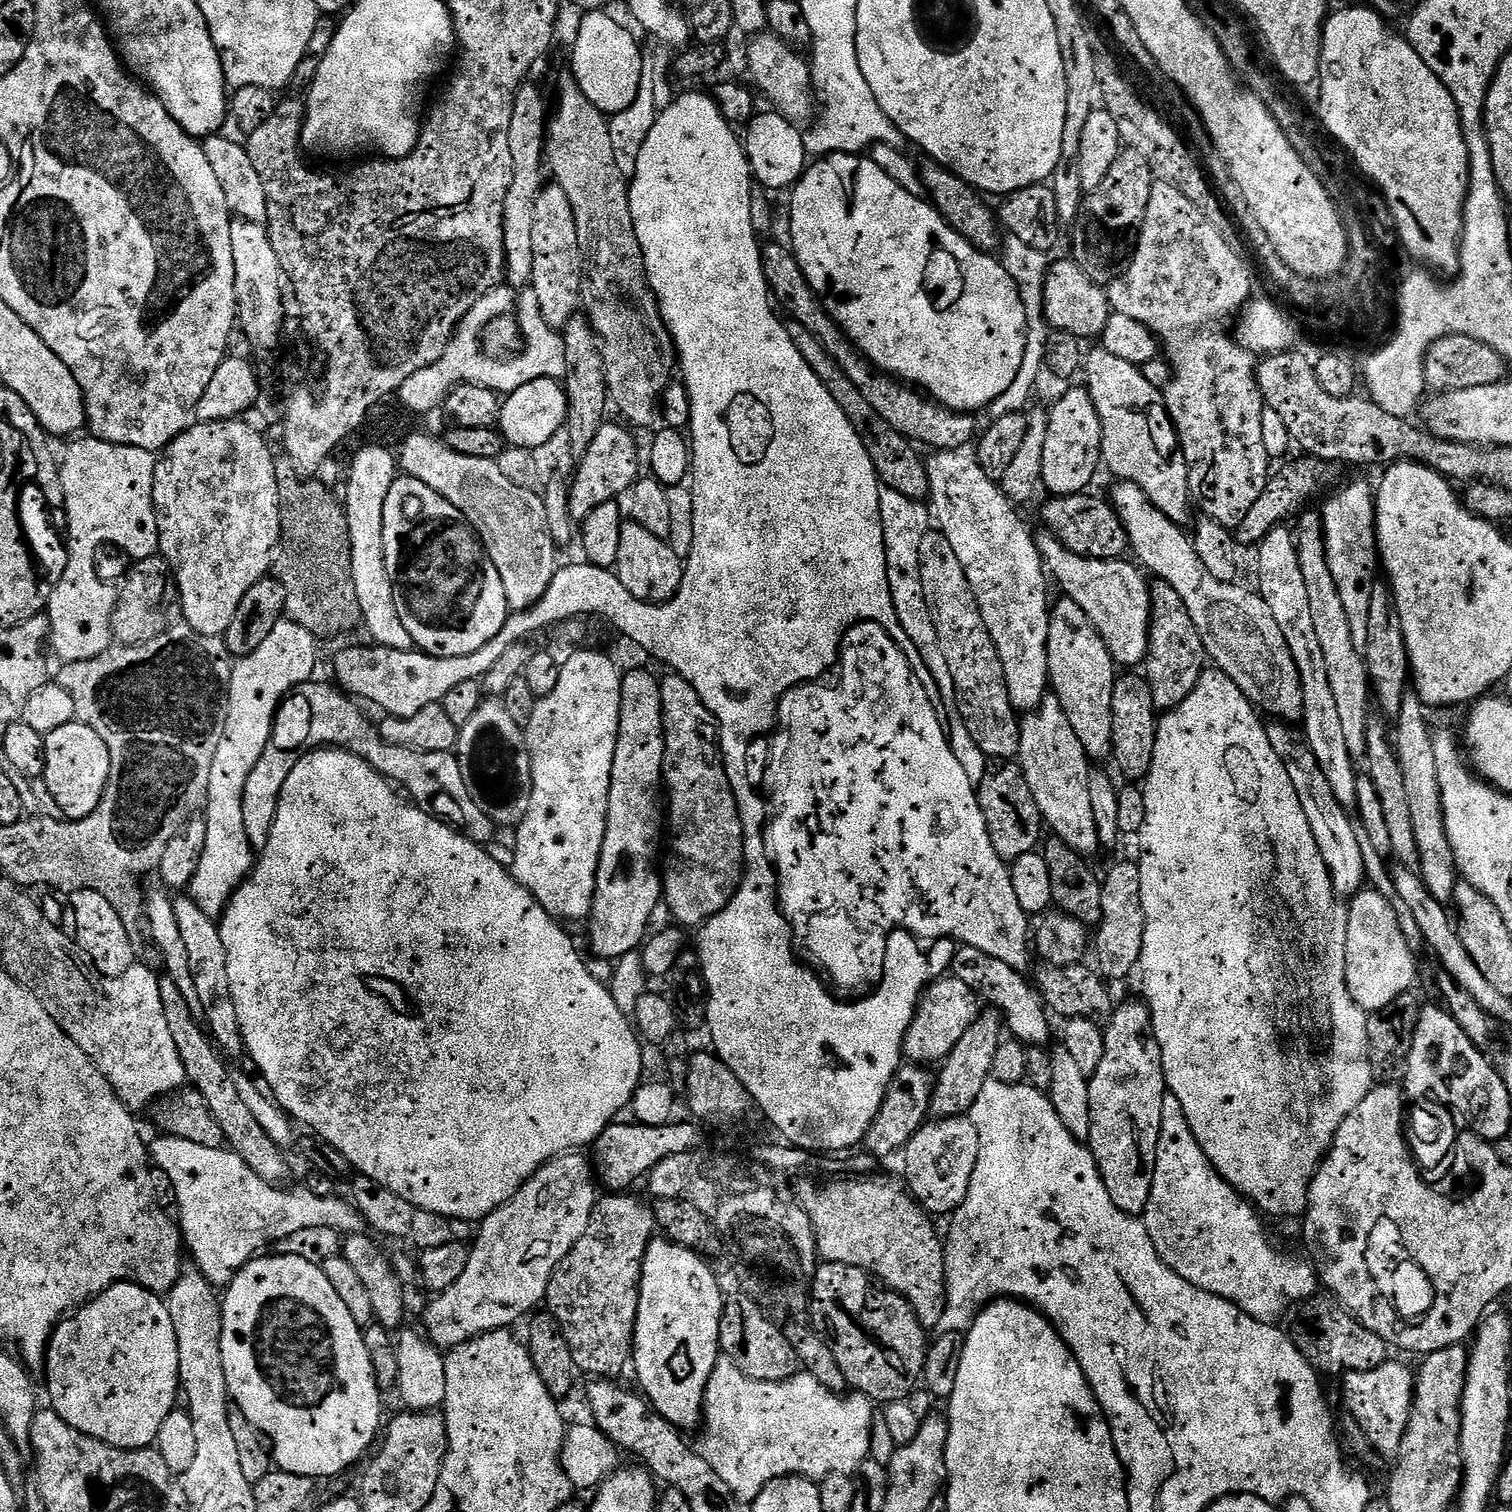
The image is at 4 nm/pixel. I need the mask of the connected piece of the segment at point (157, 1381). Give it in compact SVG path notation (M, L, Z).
M121 1282L111 1284L101 1296L96 1296L82 1308L77 1308L67 1318L56 1325L52 1338L48 1342L48 1396L52 1399L51 1411L57 1412L70 1426L82 1430L87 1436L98 1438L116 1448L146 1448L155 1441L162 1422L177 1407L176 1392L181 1391L180 1367L178 1366L178 1334L174 1334L174 1318L170 1318L167 1303L157 1293L151 1292L141 1284Z

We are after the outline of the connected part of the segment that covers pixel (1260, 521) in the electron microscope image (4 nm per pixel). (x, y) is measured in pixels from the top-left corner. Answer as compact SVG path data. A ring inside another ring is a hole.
M1309 456L1300 458L1302 459L1284 467L1269 479L1266 490L1234 530L1236 540L1240 544L1251 548L1258 546L1271 528L1285 523L1286 518L1297 517L1308 506L1306 504L1333 480L1335 467L1331 463Z

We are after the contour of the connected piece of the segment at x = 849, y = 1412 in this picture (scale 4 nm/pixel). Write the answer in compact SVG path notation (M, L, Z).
M721 1358L716 1363L716 1369L708 1383L708 1394L706 1397L706 1428L708 1424L708 1433L704 1436L702 1453L710 1466L718 1472L719 1477L726 1482L727 1486L730 1486L737 1498L743 1502L756 1500L758 1494L762 1494L762 1490L767 1484L783 1476L807 1476L809 1480L817 1482L822 1481L825 1476L832 1475L835 1472L852 1476L859 1473L865 1460L869 1459L872 1450L872 1441L874 1439L874 1431L872 1432L872 1408L874 1408L873 1401L869 1400L868 1397L859 1394L836 1395L821 1382L818 1382L817 1378L807 1374L797 1374L782 1382L762 1382L747 1376L733 1360Z

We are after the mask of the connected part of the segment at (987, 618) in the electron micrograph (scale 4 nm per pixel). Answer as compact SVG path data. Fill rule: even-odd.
M940 450L932 457L928 456L926 463L928 465L928 487L930 489L930 504L934 509L934 520L938 525L939 531L944 533L946 538L950 538L950 546L954 546L954 554L958 554L958 562L962 562L962 570L966 570L966 578L974 590L974 598L978 602L978 610L982 614L982 622L990 630L990 638L998 650L998 658L1004 667L1004 677L1006 686L1010 694L1012 707L1020 714L1031 714L1040 707L1045 696L1049 695L1050 685L1048 683L1048 622L1050 619L1050 599L1048 600L1049 577L1046 575L1044 560L1040 556L1040 551L1036 545L1036 538L1033 529L1028 529L1024 525L1024 520L1019 516L1017 505L1013 504L1007 496L1004 495L1004 489L997 481L992 480L982 470L980 463L976 461L975 455L968 450Z

